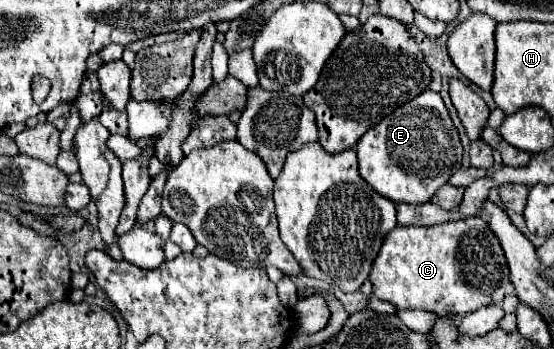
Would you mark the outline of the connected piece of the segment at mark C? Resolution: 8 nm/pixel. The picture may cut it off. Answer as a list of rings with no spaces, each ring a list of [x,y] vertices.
[[[481,215],[447,221],[433,227],[395,227],[383,239],[383,245],[371,265],[369,281],[373,283],[373,295],[393,303],[399,309],[425,309],[435,311],[439,317],[449,313],[465,315],[487,305],[501,305],[503,297],[511,293],[511,281],[507,275],[507,263],[503,249]]]

